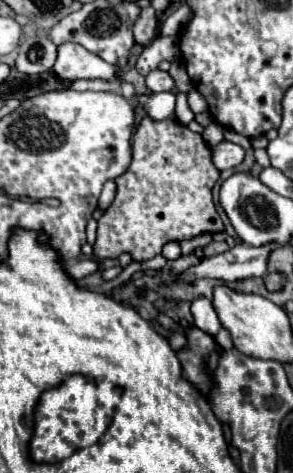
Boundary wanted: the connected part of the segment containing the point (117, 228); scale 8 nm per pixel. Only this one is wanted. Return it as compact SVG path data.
M145 117L133 135L133 161L127 171L115 179L117 197L97 221L99 227L95 241L95 257L119 257L123 251L129 251L135 261L145 261L159 255L161 247L167 241L183 241L199 233L221 231L223 223L211 199L211 189L217 179L219 171L213 165L211 149L201 139L201 135L177 123L175 117L169 117L167 121L151 121L149 117Z

